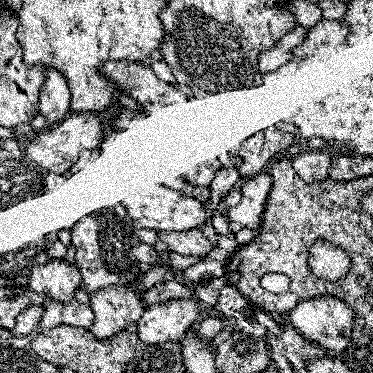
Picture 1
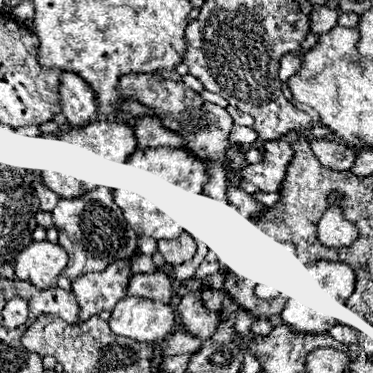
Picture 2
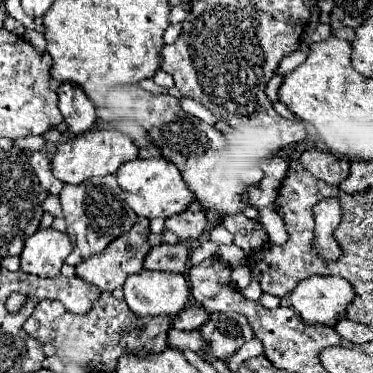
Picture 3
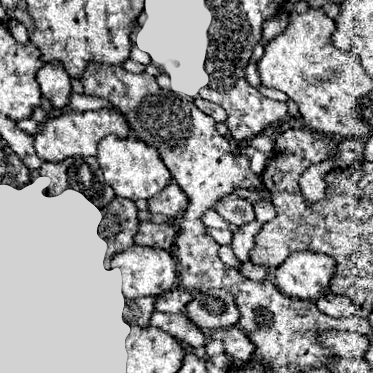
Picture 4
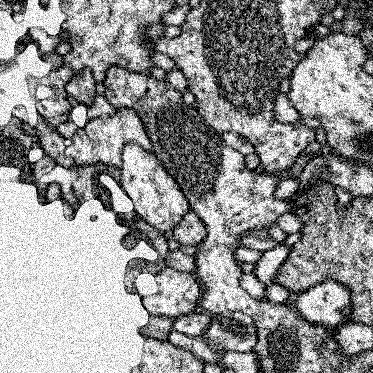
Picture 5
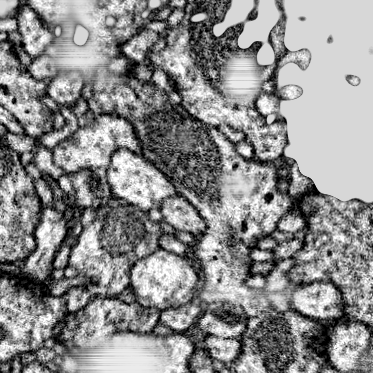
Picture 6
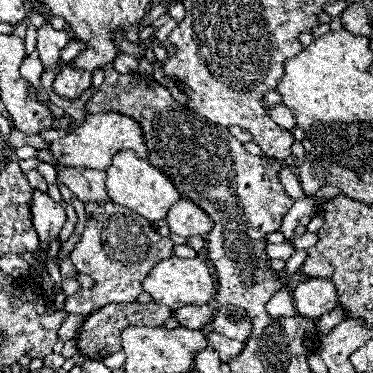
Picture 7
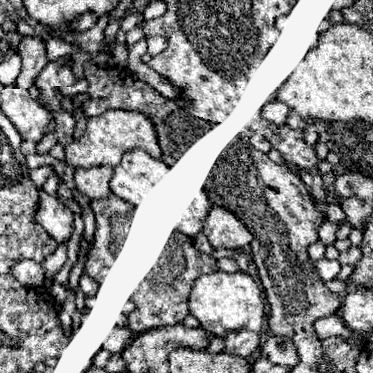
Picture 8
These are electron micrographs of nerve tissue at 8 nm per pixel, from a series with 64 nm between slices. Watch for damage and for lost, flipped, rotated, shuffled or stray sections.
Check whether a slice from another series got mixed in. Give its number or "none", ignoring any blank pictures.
none

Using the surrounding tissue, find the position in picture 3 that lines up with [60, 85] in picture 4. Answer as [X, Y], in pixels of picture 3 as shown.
[80, 103]

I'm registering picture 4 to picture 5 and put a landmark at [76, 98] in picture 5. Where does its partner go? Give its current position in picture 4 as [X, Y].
[45, 89]

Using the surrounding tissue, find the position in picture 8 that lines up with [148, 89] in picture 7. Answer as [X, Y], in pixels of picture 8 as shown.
[128, 86]

